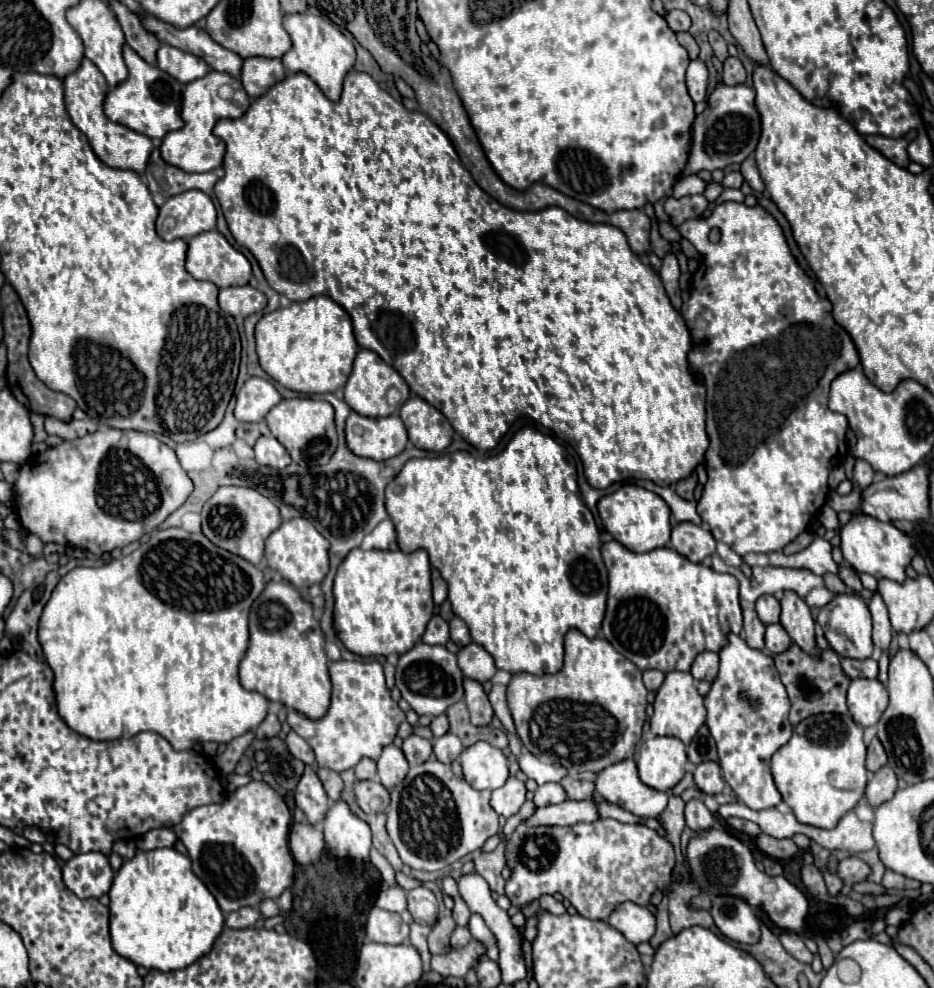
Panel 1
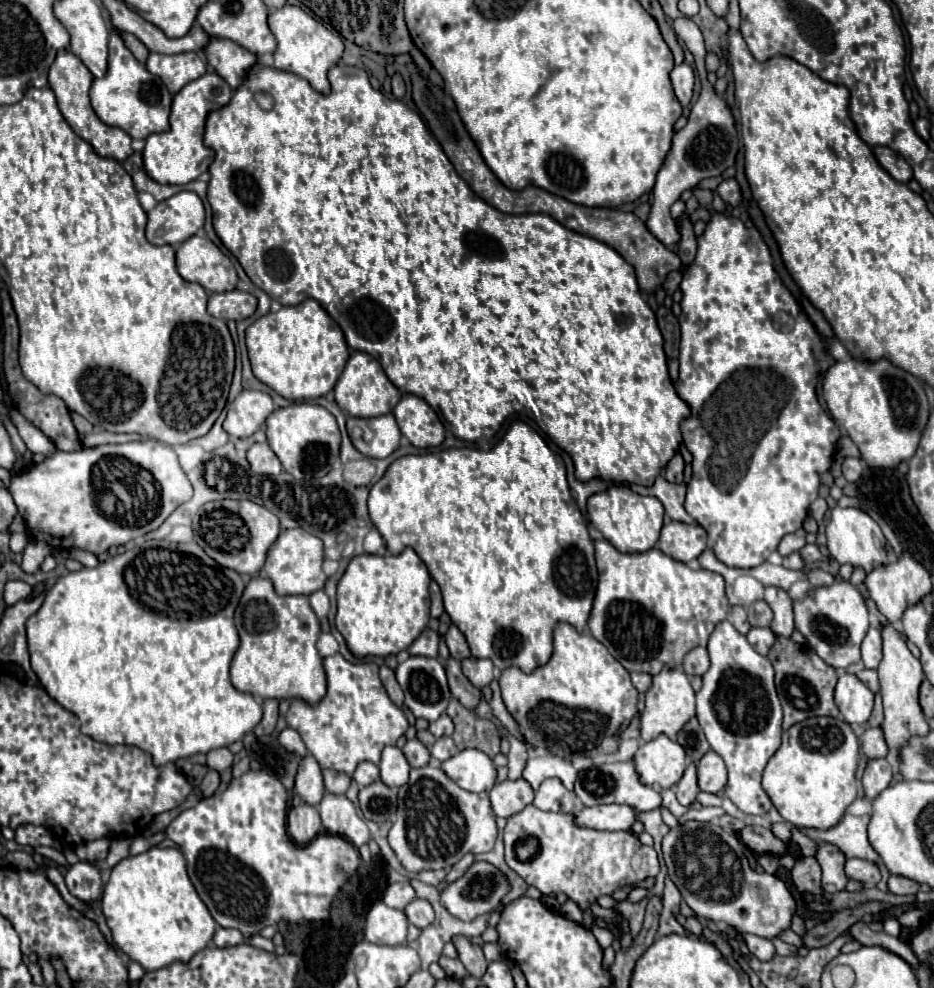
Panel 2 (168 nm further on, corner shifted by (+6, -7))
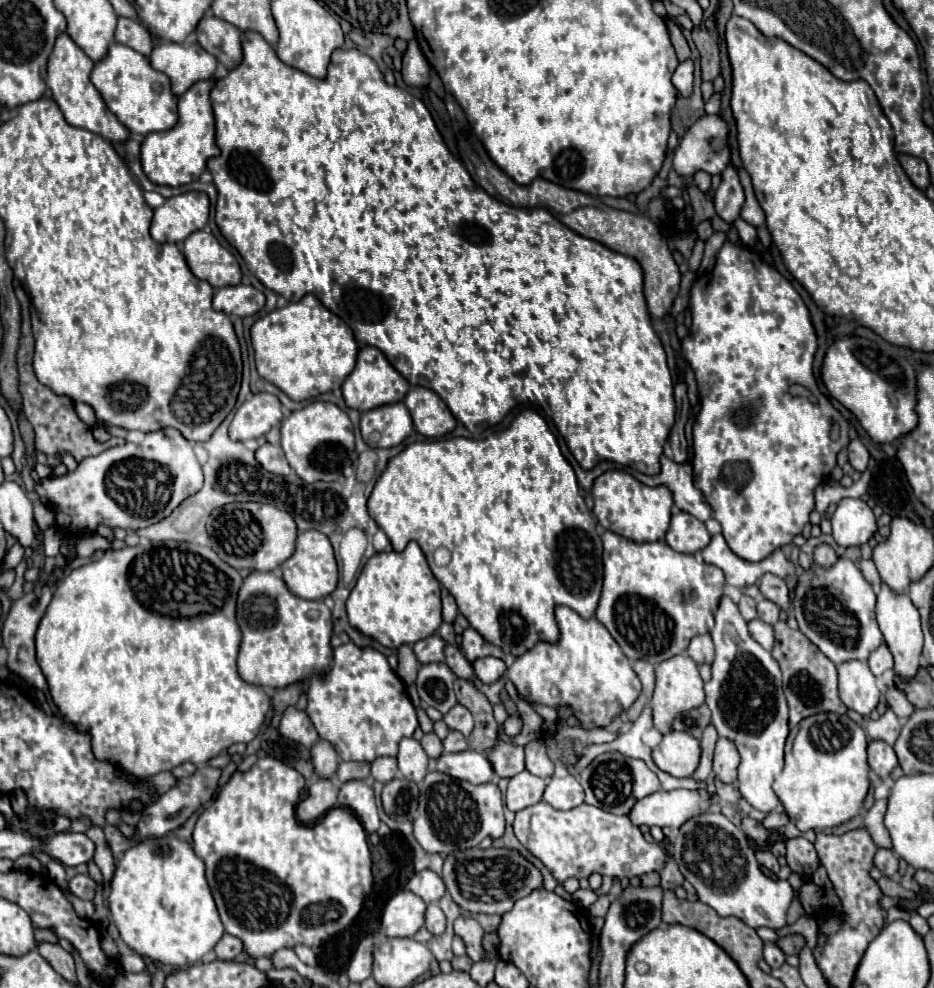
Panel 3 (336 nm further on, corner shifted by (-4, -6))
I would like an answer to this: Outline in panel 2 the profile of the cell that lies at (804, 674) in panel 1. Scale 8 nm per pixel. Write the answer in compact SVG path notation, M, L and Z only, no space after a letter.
M776 637L768 659L776 671L776 691L784 711L784 731L808 717L838 717L838 707L834 703L834 687L838 681L836 669L824 663L812 647L798 645L786 637Z

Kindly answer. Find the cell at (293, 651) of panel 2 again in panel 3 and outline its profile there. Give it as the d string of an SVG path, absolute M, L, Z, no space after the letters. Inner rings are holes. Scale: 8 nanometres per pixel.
M250 572L244 578L236 600L236 620L242 630L238 674L244 682L268 686L268 688L284 688L304 680L304 676L326 672L332 662L332 646L330 646L332 614L328 606L324 602L312 602L294 596L278 572ZM310 610L316 610L318 618L310 618L308 616Z

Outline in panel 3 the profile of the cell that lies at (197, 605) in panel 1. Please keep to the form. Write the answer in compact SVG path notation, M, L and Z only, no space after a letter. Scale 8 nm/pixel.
M168 542L168 548L166 546L160 546L160 548L124 546L120 550L110 548L100 560L72 570L58 584L54 598L38 626L36 654L38 654L40 668L48 680L48 690L54 704L58 706L60 714L78 732L90 734L92 752L96 754L96 758L104 762L112 762L140 778L148 778L158 772L172 770L184 762L202 766L210 758L218 756L218 752L226 750L230 744L250 742L258 734L266 718L266 712L270 708L270 700L262 686L244 682L236 670L236 656L238 656L238 646L240 646L240 628L236 624L236 594L240 586L242 586L242 576L238 574L238 570L234 570L224 560L220 560L212 548L188 544L188 542Z

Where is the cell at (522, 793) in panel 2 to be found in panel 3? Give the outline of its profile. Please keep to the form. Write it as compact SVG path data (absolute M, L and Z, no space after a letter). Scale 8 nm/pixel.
M528 770L516 774L514 778L510 778L510 784L506 790L506 806L512 812L518 812L526 806L538 804L542 800L546 784L548 782L544 778L538 778L534 774L530 774Z

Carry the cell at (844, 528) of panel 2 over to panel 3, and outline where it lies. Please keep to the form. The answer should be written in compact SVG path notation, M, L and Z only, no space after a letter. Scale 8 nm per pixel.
M842 498L830 522L834 540L844 548L862 546L876 532L876 518L870 506L860 498Z

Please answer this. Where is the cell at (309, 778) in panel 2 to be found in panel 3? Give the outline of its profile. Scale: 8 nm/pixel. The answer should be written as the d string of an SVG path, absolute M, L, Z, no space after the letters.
M318 740L316 746L312 746L312 764L316 768L316 776L320 778L332 778L338 768L338 754L330 742Z

